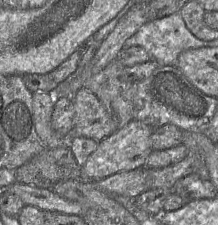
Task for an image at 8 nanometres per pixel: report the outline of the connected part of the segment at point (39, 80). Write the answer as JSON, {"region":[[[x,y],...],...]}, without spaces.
{"region":[[[76,50],[57,68],[48,73],[24,75],[24,83],[32,93],[40,91],[51,94],[59,84],[77,70],[80,58],[81,51]]]}

